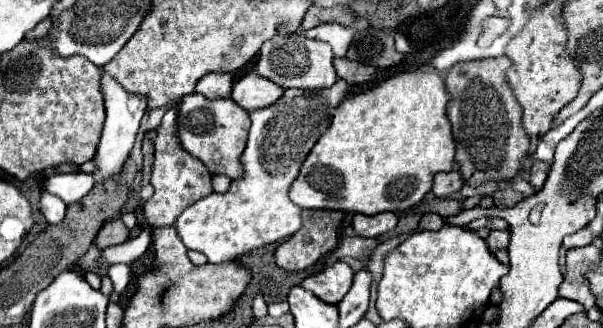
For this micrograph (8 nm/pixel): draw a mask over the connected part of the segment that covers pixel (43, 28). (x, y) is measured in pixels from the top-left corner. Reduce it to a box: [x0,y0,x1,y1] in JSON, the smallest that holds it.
[25,18,51,40]

